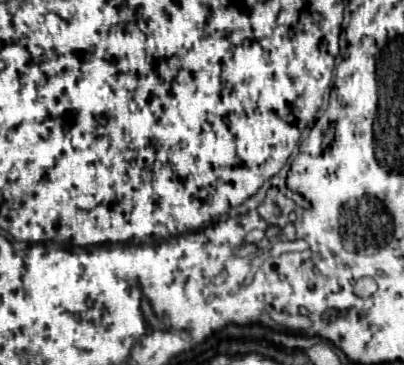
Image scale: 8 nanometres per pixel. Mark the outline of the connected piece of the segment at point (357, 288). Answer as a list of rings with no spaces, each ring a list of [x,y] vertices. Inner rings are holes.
[[[362,276],[356,284],[354,284],[354,294],[358,298],[370,298],[374,292],[378,290],[378,282],[370,276]]]

